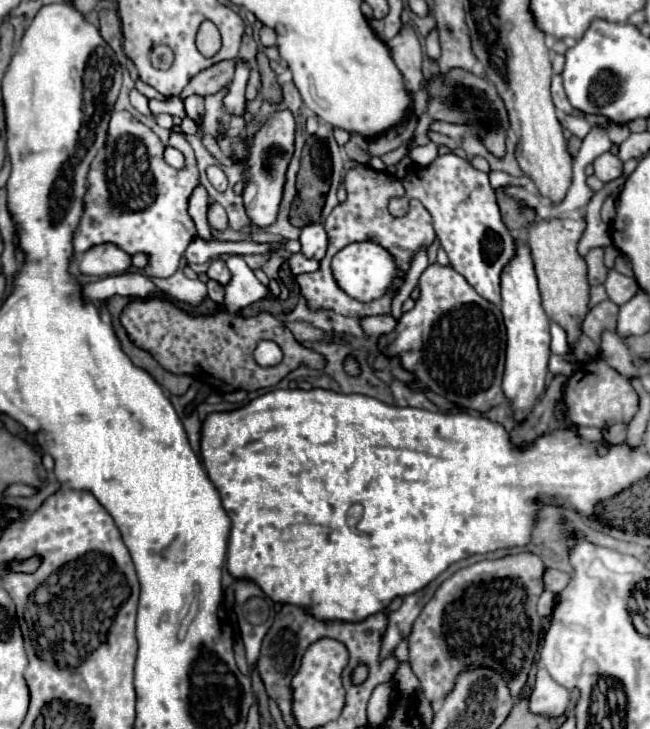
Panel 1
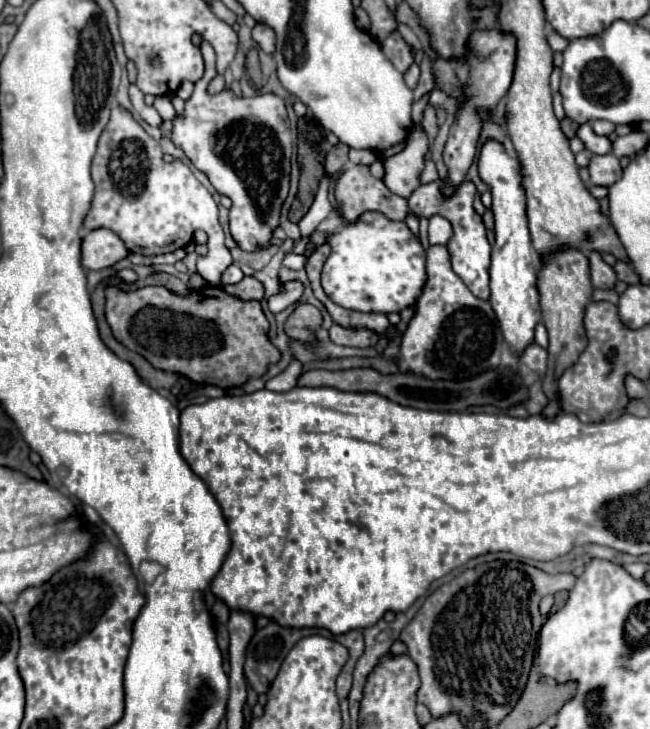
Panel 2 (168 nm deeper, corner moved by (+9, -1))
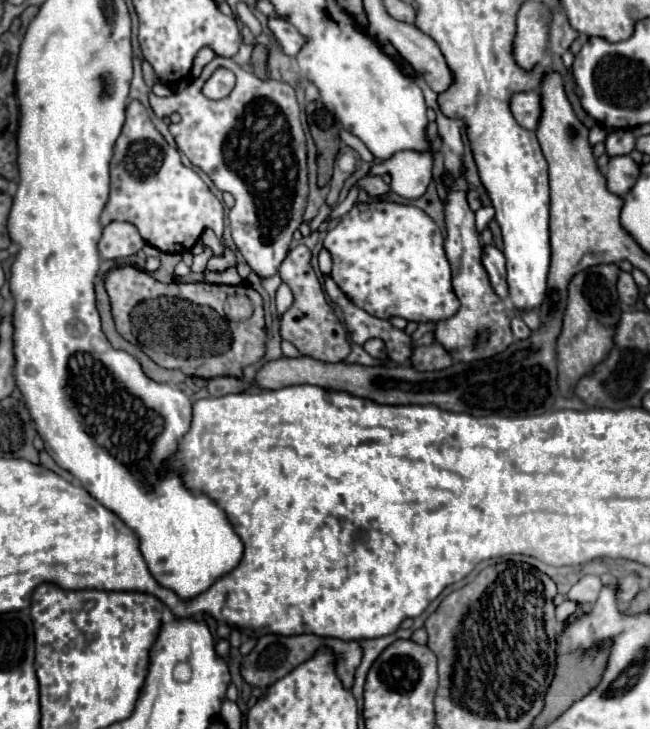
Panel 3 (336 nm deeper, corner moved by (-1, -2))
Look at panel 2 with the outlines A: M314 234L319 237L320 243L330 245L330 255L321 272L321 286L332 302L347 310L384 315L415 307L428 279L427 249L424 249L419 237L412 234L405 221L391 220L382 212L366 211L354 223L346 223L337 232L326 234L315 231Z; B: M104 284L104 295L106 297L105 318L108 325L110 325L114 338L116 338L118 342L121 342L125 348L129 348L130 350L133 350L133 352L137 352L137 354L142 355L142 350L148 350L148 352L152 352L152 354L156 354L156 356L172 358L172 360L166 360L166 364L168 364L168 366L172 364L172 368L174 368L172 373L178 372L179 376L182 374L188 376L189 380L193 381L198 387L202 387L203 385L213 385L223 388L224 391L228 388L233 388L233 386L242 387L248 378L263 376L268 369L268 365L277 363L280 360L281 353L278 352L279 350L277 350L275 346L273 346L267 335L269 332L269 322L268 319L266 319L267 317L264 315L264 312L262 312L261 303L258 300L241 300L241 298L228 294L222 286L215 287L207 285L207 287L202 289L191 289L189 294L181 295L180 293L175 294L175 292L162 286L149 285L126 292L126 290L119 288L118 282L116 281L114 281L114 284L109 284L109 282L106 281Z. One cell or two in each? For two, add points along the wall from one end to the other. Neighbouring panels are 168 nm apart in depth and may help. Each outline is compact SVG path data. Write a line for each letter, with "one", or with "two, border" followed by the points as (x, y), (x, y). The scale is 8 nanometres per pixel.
A: one
B: one

